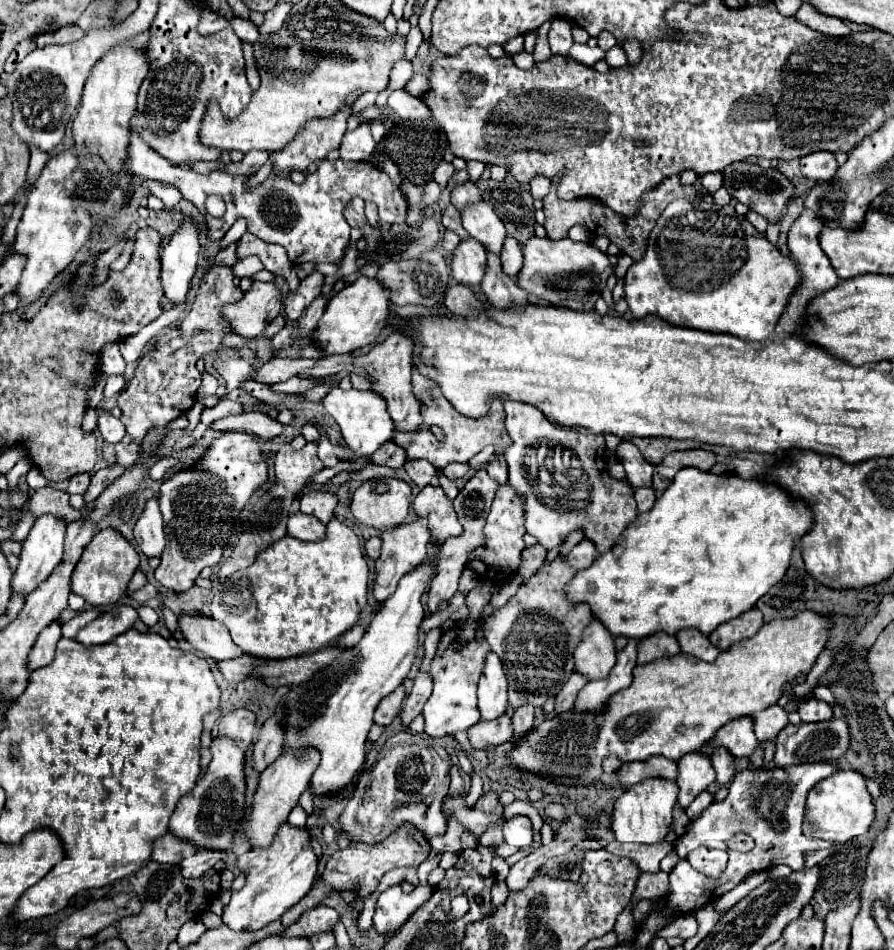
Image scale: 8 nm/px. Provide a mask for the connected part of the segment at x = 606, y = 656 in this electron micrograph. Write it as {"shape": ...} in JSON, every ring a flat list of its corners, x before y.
{"shape":[[593,619,589,627,585,627,583,639,573,653,575,671,585,675,589,681,605,679,615,665,615,653,613,637,599,621]]}

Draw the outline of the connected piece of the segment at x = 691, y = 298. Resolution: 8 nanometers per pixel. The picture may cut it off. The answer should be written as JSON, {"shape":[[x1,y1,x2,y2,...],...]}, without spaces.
{"shape":[[677,199,661,213,651,233,653,241,649,241,645,257,635,261,625,275,625,301,635,319,659,315,673,325,709,333,729,333,743,341,763,341,773,333,789,297,801,283,797,263,781,255,781,251,739,215,733,205,721,207,715,203]]}

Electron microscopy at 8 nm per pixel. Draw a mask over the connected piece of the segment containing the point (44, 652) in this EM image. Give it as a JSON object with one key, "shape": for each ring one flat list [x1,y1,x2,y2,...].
{"shape":[[51,623,49,627,45,627,39,633,35,645,29,651,27,667,31,671,35,671,35,669,41,669,41,667,49,665,53,661,53,657,55,657,55,645,57,645,59,639,61,639,61,627,59,627,59,623]]}

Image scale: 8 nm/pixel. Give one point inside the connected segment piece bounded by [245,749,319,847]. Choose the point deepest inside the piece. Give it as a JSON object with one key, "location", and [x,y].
{"location":[280,786]}

